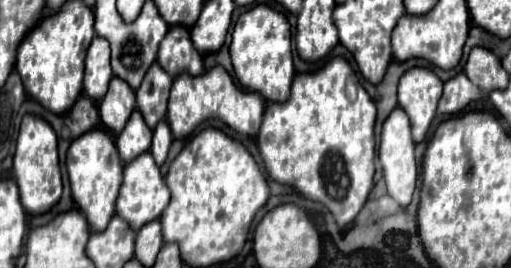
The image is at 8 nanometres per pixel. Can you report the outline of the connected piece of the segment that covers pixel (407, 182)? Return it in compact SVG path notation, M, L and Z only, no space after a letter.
M395 107L391 115L383 123L381 131L381 143L379 143L379 161L383 167L383 179L387 183L389 195L401 205L407 207L411 203L413 191L415 191L415 181L417 181L417 161L415 161L415 143L411 137L411 127L409 127L409 117L401 107Z

